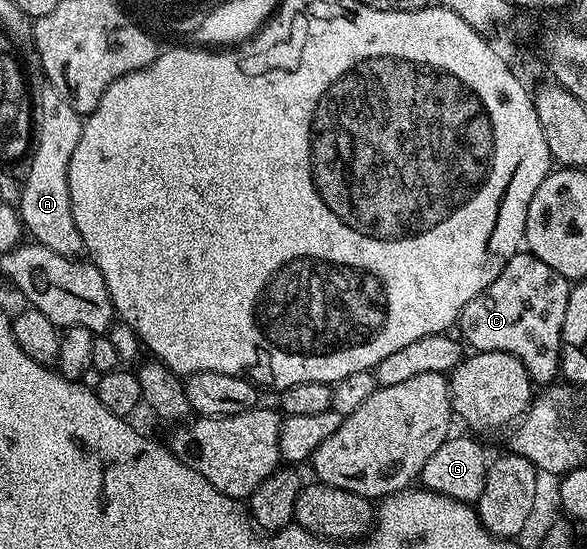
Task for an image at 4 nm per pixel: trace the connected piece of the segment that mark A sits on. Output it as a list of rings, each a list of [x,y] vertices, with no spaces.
[[[47,85],[41,86],[40,96],[34,99],[34,146],[27,160],[28,172],[22,176],[18,214],[25,232],[46,249],[62,253],[62,257],[74,259],[85,254],[82,233],[74,225],[74,213],[70,209],[70,189],[68,188],[68,170],[70,157],[74,157],[74,148],[78,146],[78,137],[82,137],[84,119],[57,91]]]

